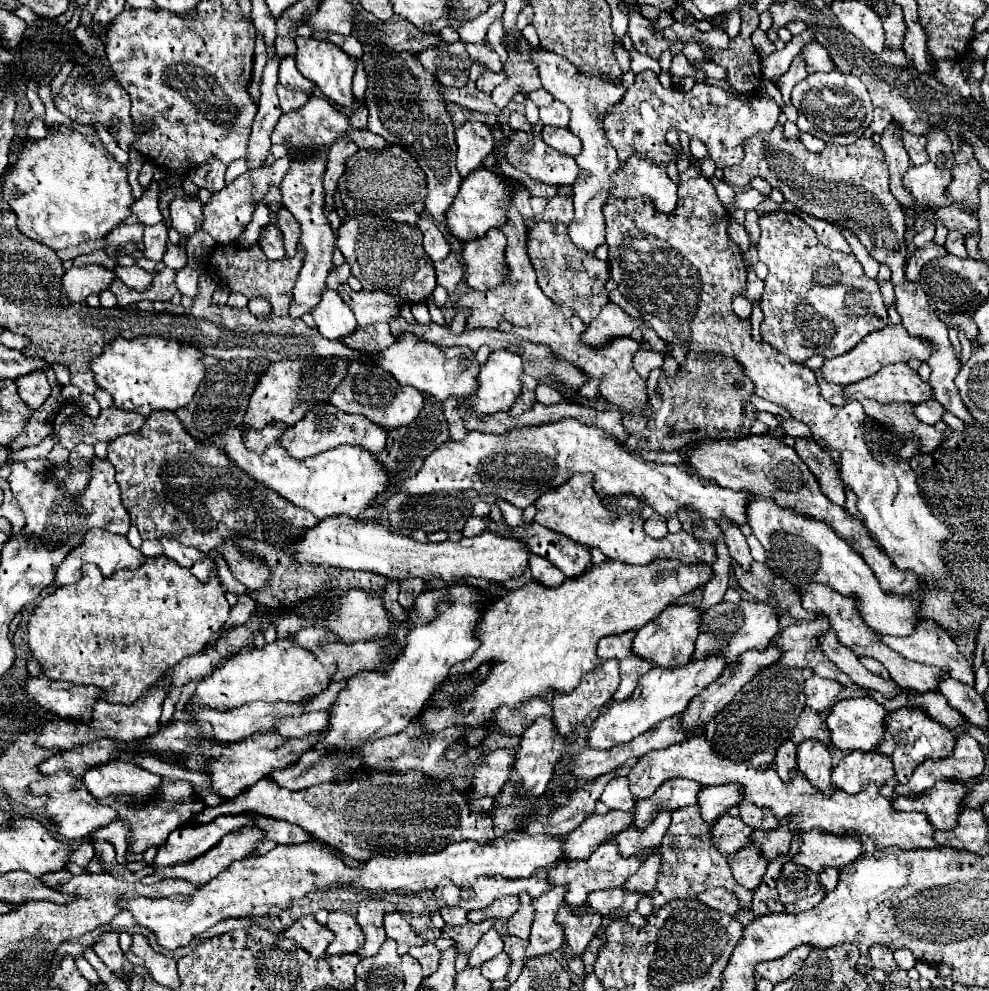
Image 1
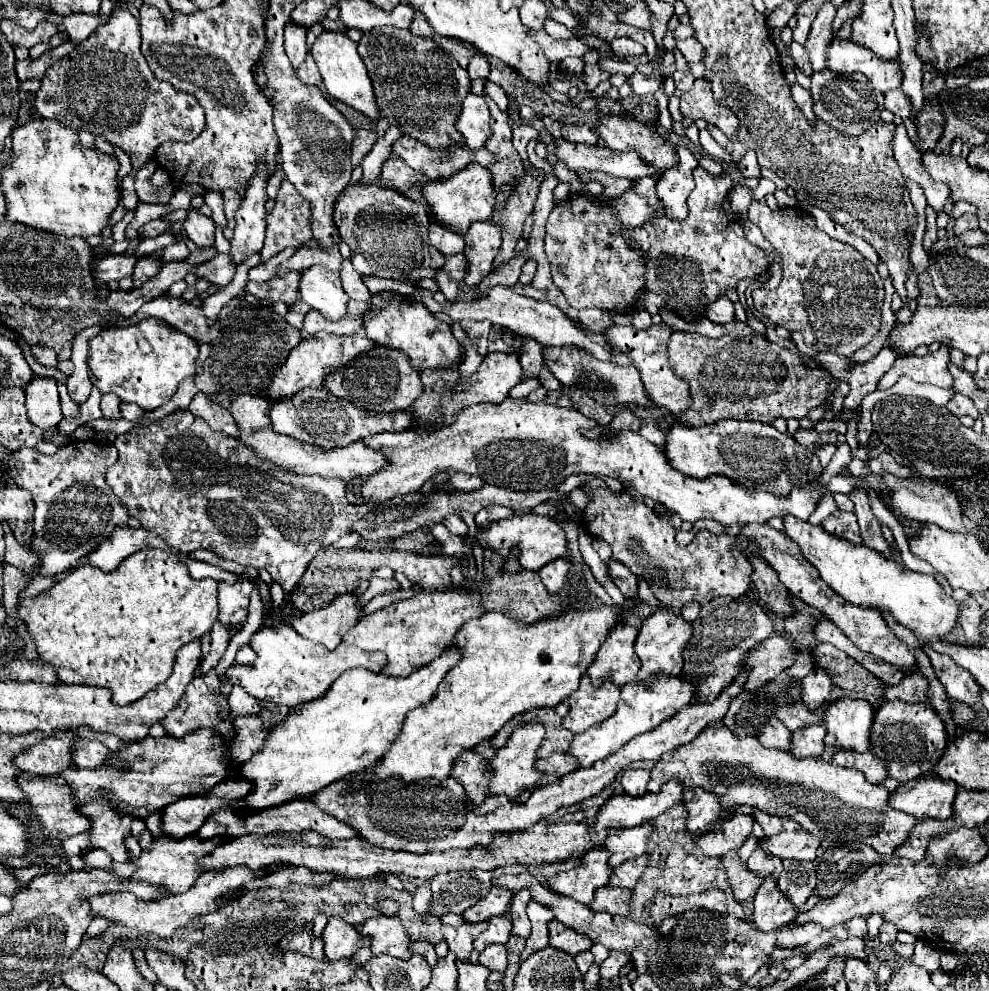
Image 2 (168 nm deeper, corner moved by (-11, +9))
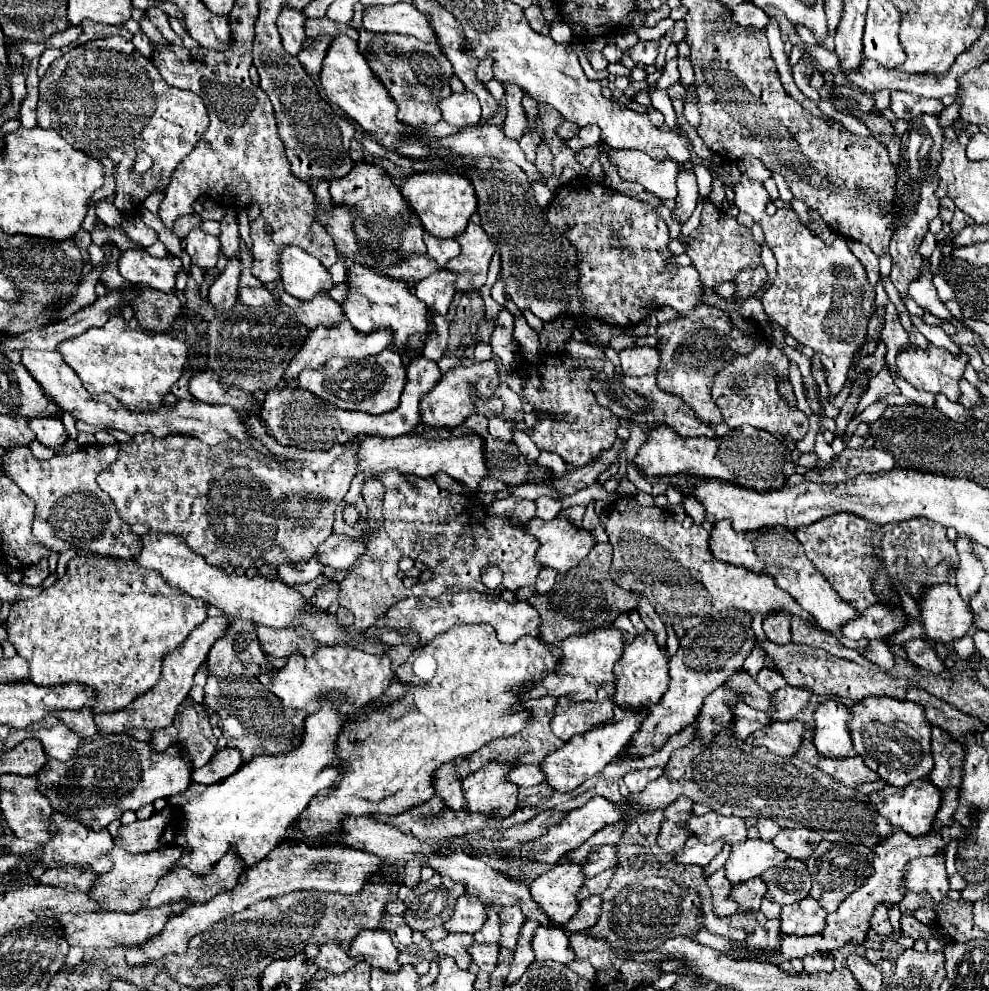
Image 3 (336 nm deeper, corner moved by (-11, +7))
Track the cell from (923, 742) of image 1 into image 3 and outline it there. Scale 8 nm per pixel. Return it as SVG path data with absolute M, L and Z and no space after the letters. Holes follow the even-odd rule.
M869 697L851 707L851 739L857 753L865 759L881 779L893 787L905 787L915 779L925 779L933 769L931 755L931 723L919 703L899 701L891 697Z

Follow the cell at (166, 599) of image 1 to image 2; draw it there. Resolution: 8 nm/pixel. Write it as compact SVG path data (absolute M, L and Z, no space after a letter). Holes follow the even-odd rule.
M147 549L127 557L111 573L103 573L89 563L73 567L49 591L19 599L17 615L27 625L37 655L55 667L59 683L107 687L113 693L113 703L123 707L167 681L179 647L211 631L219 615L217 581L195 581L187 577L187 569L177 557L159 549Z

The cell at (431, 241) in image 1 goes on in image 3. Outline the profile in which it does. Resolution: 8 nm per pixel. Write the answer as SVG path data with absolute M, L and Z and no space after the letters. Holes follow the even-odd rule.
M425 233L423 235L423 241L425 241L425 247L427 247L427 255L431 259L435 259L439 263L441 269L445 269L445 265L459 255L459 243L457 239L439 239L435 235L429 235Z

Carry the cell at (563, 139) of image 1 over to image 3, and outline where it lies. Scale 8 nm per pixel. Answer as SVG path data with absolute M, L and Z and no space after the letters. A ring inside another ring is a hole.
M587 125L587 127L581 127L579 133L567 141L567 145L569 145L569 149L579 151L579 149L583 149L583 147L587 147L587 145L597 145L597 143L601 141L599 135L601 135L599 127Z

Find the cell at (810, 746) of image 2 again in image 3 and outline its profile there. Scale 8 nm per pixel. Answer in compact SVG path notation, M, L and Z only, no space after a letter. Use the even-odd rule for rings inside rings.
M797 719L775 721L775 723L763 727L761 731L755 731L755 735L751 735L751 739L747 739L747 743L767 747L769 751L773 751L779 757L791 757L799 751L801 743L803 743L803 735L807 731L809 731L809 727Z

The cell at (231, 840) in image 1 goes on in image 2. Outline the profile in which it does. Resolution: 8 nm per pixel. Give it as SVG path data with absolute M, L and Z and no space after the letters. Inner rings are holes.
M189 835L179 841L167 841L167 837L165 837L165 841L163 841L163 837L153 839L151 847L143 849L139 857L129 857L129 861L137 867L135 873L131 875L131 881L147 881L155 887L165 887L167 895L183 893L199 877L199 869L195 869L195 861L199 861L199 857L205 857L207 853L211 853L215 849L215 845L221 845L221 843L223 843L223 837L203 841L195 835Z

